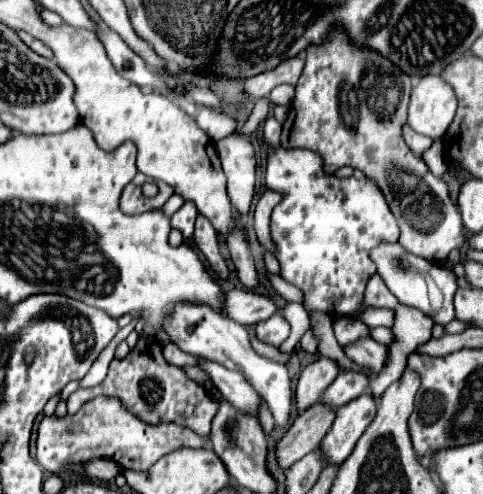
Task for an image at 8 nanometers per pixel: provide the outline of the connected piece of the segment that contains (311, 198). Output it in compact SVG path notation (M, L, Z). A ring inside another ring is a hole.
M269 116L263 124L265 138L273 146L269 152L265 180L269 190L285 192L285 200L277 204L271 216L271 236L277 244L277 260L281 264L281 276L303 290L305 294L305 308L307 310L321 310L331 316L349 316L351 312L359 310L363 304L363 292L369 278L375 274L373 262L369 260L369 248L375 248L381 240L399 240L399 228L381 196L381 190L373 184L373 180L363 178L335 178L325 176L321 170L321 158L309 150L293 150L285 152L279 144L281 124Z

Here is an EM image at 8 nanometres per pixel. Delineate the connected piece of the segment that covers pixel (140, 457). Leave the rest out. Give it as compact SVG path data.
M99 396L83 404L75 416L51 416L41 420L37 430L37 462L51 474L63 472L67 462L83 464L91 458L109 458L123 470L147 470L161 456L181 448L203 448L207 440L209 438L201 440L199 436L193 436L189 428L181 428L177 424L159 424L153 428L143 420L137 420L137 416L125 412L119 400Z

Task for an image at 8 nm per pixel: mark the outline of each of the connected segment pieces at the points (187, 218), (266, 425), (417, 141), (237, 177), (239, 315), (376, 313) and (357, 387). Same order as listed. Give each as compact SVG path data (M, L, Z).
M185 202L173 216L171 216L171 228L179 230L183 240L187 242L193 234L193 224L197 218L197 208L193 208L193 202Z
M261 400L261 406L259 406L257 412L259 412L259 420L261 420L263 430L265 430L265 432L271 432L273 426L275 426L275 422L273 422L273 414L271 414L271 410L267 408L265 400Z
M409 126L403 128L403 136L405 136L405 142L409 144L409 148L411 148L417 156L421 156L421 154L423 154L427 148L431 148L431 144L433 144L433 140L429 140L427 136L421 136L421 134L413 132Z
M237 132L217 142L217 154L227 176L227 194L231 206L247 216L255 192L255 150L249 140Z
M233 288L225 292L223 312L239 324L255 326L261 320L267 320L275 314L275 304L267 296L253 294L245 288Z
M367 308L361 316L359 316L361 322L369 324L369 328L375 328L375 326L387 326L391 328L393 322L395 322L395 312L389 310L389 308Z
M341 372L333 384L325 390L323 398L319 400L321 404L337 410L339 406L345 406L347 402L359 398L369 386L369 378L361 376L361 374L353 374L353 372Z

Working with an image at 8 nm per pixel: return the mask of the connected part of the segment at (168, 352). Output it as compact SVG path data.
M169 342L163 349L163 355L165 359L173 365L179 366L181 368L185 366L191 366L191 360L197 365L197 360L199 356L187 354L183 352L176 344Z

